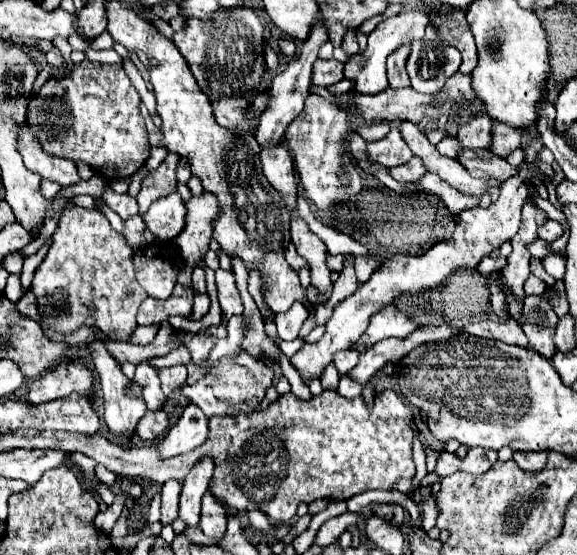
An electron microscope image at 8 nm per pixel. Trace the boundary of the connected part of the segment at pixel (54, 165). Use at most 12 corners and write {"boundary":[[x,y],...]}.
{"boundary":[[27,122],[17,150],[29,170],[63,188],[81,180],[71,160],[51,156]]}

